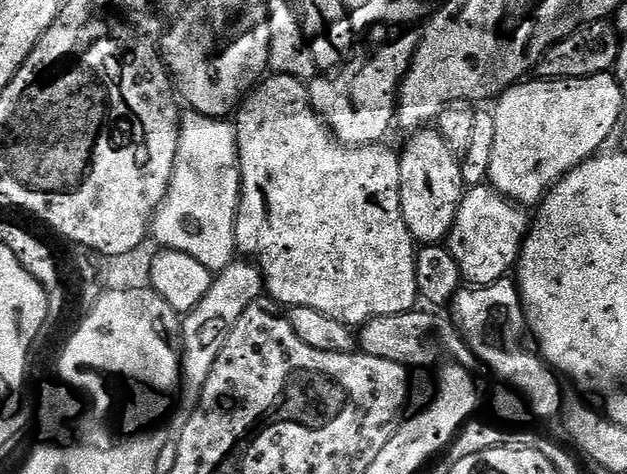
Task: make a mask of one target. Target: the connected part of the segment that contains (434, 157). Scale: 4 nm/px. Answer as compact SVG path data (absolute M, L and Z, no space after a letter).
M418 130L406 144L406 149L401 149L398 165L400 166L400 206L402 217L408 226L410 235L419 245L442 244L450 235L450 227L458 213L462 201L464 185L462 183L462 165L459 157L446 145L446 139L436 130Z

